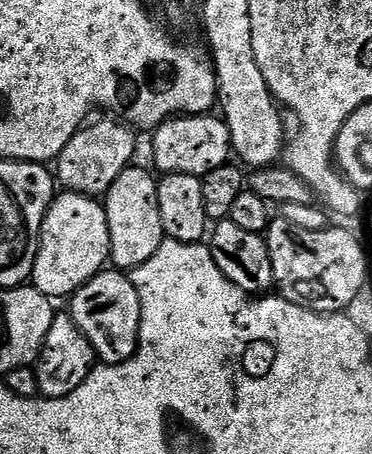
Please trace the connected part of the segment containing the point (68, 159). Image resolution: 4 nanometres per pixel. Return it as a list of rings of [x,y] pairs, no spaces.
[[[119,120],[95,122],[84,125],[75,133],[73,140],[65,144],[53,166],[58,185],[73,194],[85,194],[88,198],[102,199],[109,192],[113,180],[121,176],[136,161],[136,131]]]

